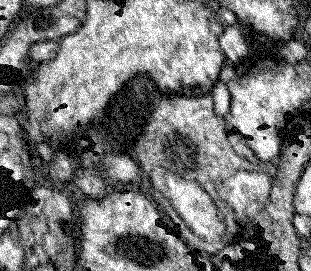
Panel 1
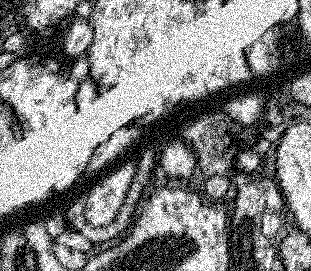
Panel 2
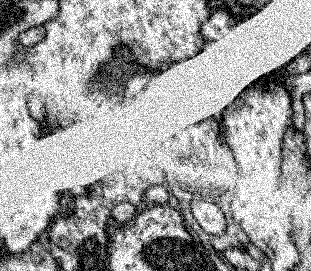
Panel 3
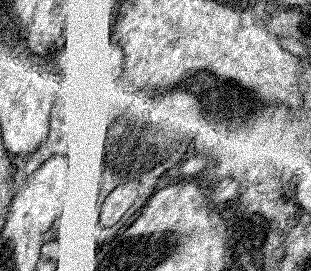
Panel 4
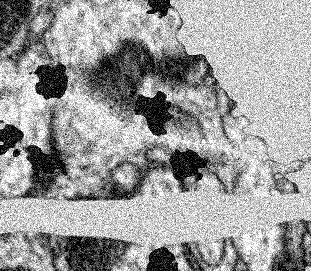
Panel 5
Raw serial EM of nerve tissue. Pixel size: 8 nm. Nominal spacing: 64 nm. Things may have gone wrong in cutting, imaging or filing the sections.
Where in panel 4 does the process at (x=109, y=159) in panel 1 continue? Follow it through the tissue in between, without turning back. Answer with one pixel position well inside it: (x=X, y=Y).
(x=190, y=168)

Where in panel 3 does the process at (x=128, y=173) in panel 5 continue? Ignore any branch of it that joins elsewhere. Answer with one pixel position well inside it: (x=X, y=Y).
(x=124, y=212)

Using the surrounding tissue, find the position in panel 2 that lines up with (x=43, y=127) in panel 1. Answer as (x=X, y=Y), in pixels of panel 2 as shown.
(x=263, y=128)

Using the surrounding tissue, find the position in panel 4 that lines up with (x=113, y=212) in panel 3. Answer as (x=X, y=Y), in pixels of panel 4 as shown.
(x=242, y=189)

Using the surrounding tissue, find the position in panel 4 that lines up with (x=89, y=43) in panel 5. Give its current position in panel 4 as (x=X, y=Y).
(x=246, y=65)

